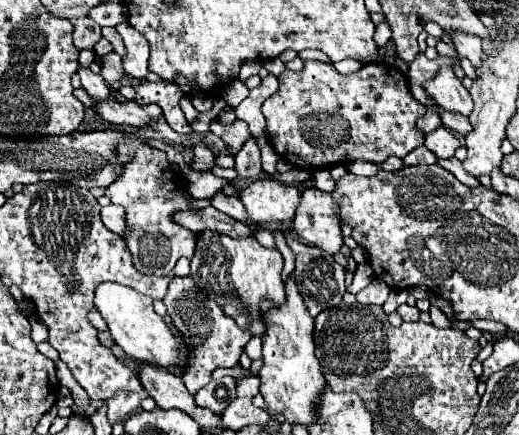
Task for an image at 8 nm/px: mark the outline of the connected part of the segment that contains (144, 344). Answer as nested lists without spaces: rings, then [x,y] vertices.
[[[102,282],[94,290],[94,306],[108,324],[114,342],[136,362],[148,362],[156,366],[174,366],[178,362],[176,338],[168,330],[166,322],[154,312],[152,298],[116,282]]]

